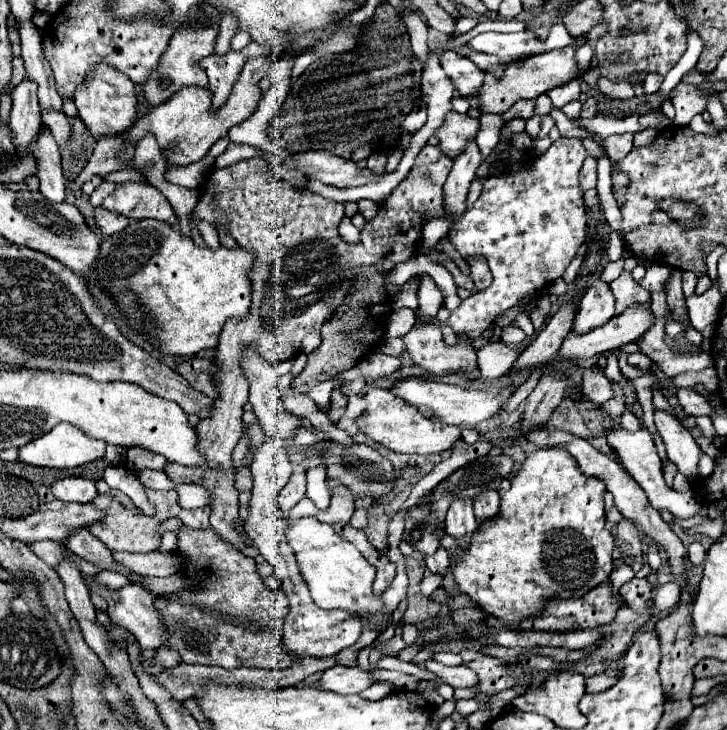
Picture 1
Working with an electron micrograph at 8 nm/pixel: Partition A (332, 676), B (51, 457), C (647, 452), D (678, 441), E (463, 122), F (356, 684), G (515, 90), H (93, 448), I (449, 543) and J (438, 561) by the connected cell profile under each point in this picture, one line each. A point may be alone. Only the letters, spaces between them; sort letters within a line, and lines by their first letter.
A F
B H
C
D
E
G
I
J

